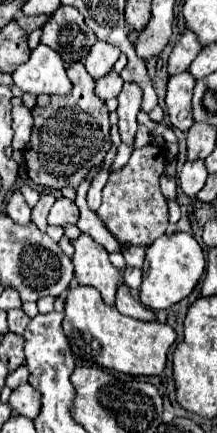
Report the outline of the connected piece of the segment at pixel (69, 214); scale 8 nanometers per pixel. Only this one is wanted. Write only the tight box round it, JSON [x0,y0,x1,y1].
[48,197,80,225]

